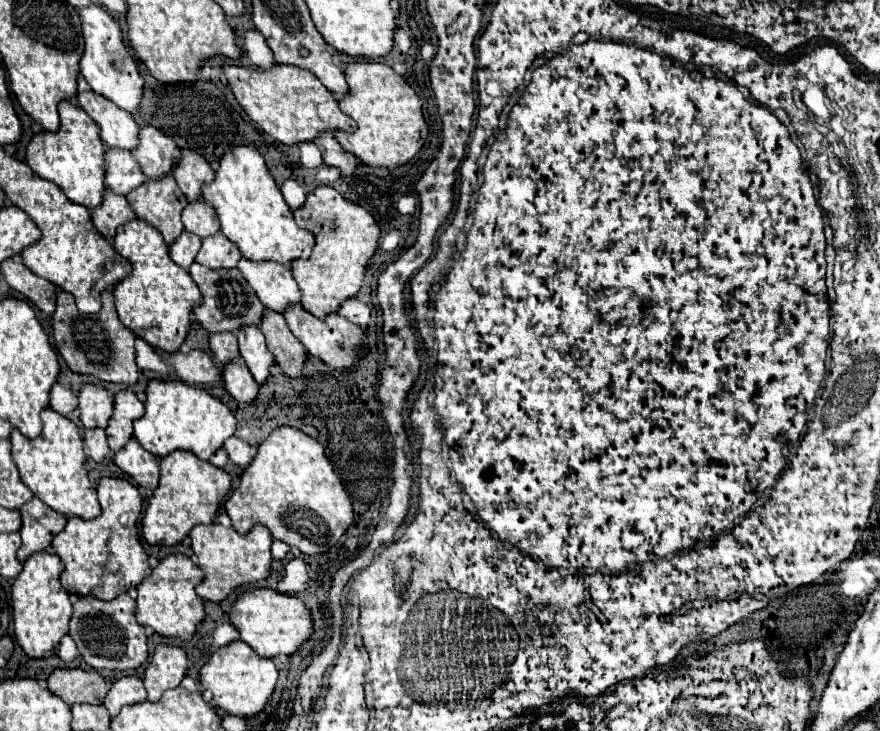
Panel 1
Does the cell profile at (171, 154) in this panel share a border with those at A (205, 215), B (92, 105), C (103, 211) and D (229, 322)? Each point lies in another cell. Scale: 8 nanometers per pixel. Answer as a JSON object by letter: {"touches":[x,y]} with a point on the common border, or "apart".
{"A":"apart","B":{"touches":[138,139]},"C":"apart","D":"apart"}

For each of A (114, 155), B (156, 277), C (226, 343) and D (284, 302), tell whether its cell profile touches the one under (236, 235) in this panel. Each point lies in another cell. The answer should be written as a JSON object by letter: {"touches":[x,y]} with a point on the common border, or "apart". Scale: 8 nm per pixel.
{"A":"apart","B":"apart","C":"apart","D":{"touches":[265,261]}}

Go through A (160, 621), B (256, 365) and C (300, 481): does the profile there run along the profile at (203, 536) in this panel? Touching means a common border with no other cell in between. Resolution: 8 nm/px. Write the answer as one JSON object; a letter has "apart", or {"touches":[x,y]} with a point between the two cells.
{"A":{"touches":[201,581]},"B":"apart","C":{"touches":[254,527]}}

